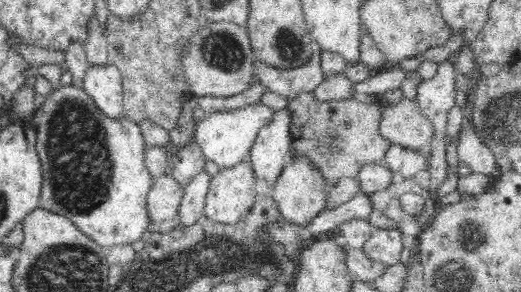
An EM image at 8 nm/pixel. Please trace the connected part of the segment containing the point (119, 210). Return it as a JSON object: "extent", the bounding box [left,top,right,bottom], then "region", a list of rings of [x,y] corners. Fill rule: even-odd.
{"extent":[28,83,153,248],"region":[[[70,83],[67,86],[59,85],[57,90],[50,90],[48,94],[44,96],[43,103],[39,108],[35,108],[31,114],[28,123],[35,129],[36,134],[36,152],[40,158],[42,168],[42,187],[40,192],[40,205],[51,212],[63,215],[67,217],[80,231],[87,236],[94,239],[101,247],[108,248],[111,246],[117,246],[117,244],[133,244],[139,240],[139,236],[145,232],[145,228],[150,224],[148,222],[148,212],[146,207],[146,198],[149,187],[152,185],[153,177],[148,171],[146,164],[144,163],[144,154],[146,148],[143,142],[143,134],[139,129],[139,123],[135,122],[133,118],[122,115],[121,117],[111,118],[107,114],[103,113],[103,110],[99,109],[95,105],[95,101],[91,96],[87,95],[83,86],[77,86]]]}

